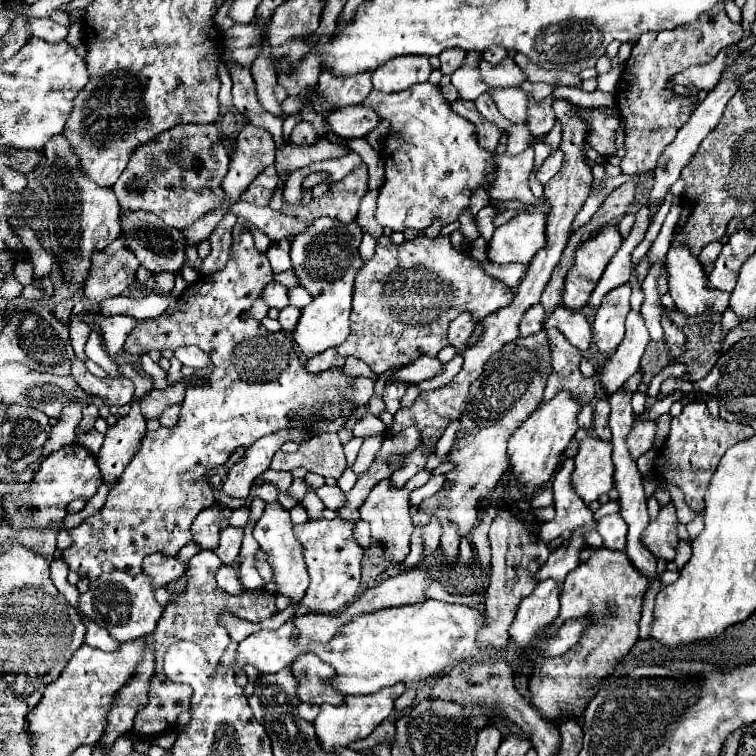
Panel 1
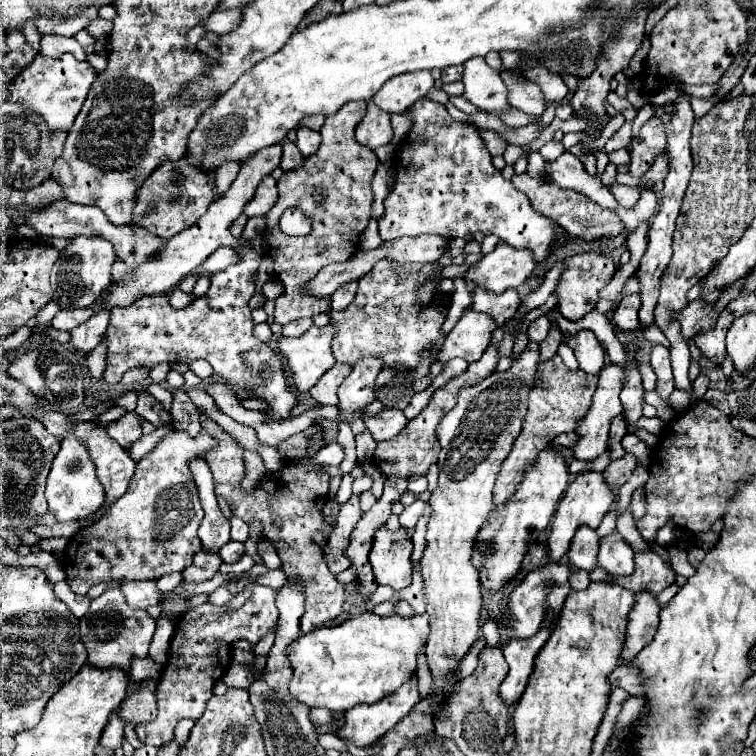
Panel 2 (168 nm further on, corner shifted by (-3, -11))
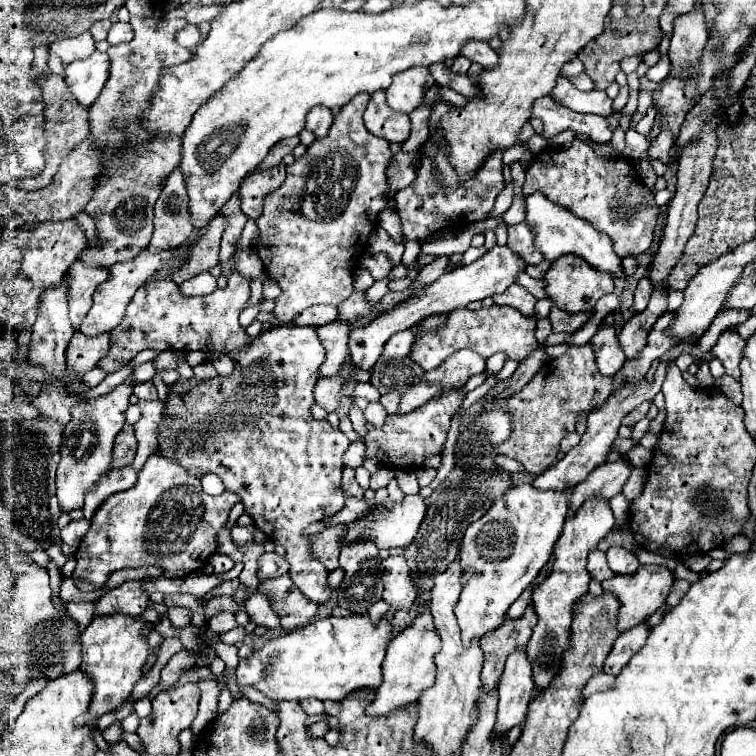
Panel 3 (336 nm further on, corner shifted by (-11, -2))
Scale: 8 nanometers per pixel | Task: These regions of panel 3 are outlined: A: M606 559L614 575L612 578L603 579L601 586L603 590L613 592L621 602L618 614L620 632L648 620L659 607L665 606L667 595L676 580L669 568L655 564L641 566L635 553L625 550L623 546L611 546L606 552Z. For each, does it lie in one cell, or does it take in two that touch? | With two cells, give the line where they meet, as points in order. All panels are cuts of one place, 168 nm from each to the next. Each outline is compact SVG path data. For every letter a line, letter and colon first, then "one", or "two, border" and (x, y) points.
A: two, border (640, 565), (632, 573), (617, 573), (614, 575)

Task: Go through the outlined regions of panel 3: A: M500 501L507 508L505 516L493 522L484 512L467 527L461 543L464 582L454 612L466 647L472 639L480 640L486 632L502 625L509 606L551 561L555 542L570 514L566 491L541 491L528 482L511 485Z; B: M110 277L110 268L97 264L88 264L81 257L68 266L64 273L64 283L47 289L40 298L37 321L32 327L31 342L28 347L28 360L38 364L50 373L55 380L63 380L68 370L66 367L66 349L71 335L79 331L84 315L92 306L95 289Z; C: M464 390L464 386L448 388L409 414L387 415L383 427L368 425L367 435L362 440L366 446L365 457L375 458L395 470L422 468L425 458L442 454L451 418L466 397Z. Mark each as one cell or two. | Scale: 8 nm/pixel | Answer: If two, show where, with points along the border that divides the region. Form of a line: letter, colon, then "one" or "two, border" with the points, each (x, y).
A: one
B: two, border (64, 283), (68, 317), (70, 325), (75, 331)
C: one

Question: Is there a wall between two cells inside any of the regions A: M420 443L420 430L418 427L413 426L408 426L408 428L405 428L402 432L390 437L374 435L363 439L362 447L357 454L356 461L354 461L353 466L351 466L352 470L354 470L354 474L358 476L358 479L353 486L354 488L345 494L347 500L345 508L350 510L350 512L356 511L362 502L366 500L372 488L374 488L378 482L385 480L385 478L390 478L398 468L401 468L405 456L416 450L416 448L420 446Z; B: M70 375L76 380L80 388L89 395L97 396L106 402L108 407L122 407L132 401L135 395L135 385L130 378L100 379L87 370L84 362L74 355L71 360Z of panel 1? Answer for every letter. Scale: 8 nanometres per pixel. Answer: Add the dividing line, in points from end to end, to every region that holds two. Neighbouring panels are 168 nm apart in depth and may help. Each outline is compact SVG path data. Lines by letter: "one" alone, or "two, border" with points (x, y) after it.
A: two, border (384, 437), (371, 464), (359, 477)
B: one

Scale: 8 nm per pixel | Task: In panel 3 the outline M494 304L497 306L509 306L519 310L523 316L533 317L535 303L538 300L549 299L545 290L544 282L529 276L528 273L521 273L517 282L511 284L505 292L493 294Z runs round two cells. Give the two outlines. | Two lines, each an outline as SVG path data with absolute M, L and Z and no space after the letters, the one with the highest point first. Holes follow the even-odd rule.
M521 273L517 279L518 284L520 286L524 286L527 291L533 295L537 300L549 299L549 295L547 295L547 291L545 290L544 282L540 279L535 279L529 276L528 273Z
M518 282L511 284L505 292L493 294L494 304L497 306L509 306L519 310L523 316L533 317L535 311L535 303L538 301L531 295L524 286L520 286Z

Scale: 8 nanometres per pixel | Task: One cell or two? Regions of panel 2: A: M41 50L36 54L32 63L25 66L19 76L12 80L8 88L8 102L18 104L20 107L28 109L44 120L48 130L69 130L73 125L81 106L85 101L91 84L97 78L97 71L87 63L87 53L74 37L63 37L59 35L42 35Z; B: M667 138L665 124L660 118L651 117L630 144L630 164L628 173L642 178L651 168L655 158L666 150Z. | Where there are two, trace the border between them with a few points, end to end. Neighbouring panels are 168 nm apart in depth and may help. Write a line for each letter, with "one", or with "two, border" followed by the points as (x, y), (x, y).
A: two, border (37, 53), (52, 58), (70, 53), (84, 61)
B: one

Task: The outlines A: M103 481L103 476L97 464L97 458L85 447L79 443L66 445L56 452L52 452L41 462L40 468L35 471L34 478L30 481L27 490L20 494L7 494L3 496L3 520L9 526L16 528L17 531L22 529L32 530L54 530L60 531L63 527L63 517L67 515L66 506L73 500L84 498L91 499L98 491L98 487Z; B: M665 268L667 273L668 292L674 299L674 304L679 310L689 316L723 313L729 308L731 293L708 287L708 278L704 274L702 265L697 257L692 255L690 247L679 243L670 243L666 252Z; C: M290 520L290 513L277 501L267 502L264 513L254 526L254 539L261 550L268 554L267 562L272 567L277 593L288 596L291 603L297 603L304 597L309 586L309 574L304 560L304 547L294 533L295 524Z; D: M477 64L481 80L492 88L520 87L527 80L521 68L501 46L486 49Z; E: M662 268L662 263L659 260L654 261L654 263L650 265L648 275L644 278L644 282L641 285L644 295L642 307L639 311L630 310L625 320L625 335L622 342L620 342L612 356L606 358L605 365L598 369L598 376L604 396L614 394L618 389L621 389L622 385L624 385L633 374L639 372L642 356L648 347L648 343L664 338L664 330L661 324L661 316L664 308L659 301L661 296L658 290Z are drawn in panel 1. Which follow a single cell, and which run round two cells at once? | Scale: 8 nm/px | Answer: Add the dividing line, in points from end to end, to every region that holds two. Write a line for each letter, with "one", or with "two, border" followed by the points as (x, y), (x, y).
A: one
B: one
C: one
D: two, border (507, 57), (499, 64), (493, 64), (485, 59), (481, 59)
E: two, border (639, 311), (645, 326), (651, 340)

